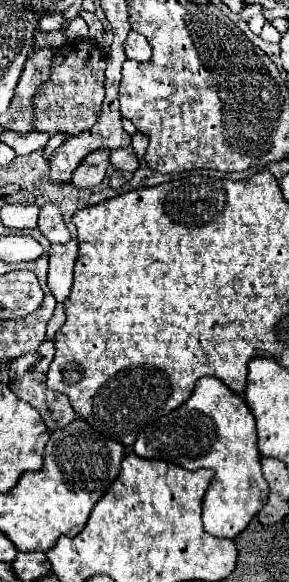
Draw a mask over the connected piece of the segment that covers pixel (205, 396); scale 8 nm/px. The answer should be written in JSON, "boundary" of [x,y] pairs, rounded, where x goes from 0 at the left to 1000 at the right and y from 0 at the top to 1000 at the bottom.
{"boundary":[[[706,646],[678,660],[671,674],[644,694],[630,694],[623,701],[595,704],[588,711],[561,715],[540,729],[505,735],[478,749],[478,759],[464,763],[464,777],[491,787],[567,790],[567,794],[609,797],[644,808],[692,808],[692,804],[740,808],[740,821],[699,859],[699,893],[706,893],[706,911],[720,918],[740,918],[747,924],[803,928],[810,921],[824,921],[920,866],[927,835],[920,835],[920,825],[907,821],[907,808],[900,808],[900,777],[886,766],[879,715],[865,711],[851,691],[803,670],[782,670],[768,663],[768,656],[754,656],[747,649]]]}

